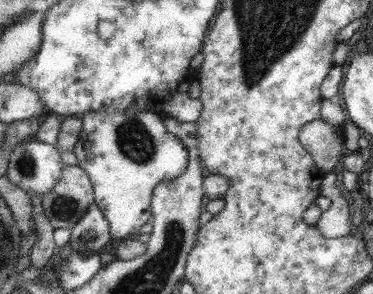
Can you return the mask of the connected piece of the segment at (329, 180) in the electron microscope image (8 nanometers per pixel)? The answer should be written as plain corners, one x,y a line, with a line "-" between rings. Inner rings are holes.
332,172
325,173
324,192
320,195
330,200
330,207
321,213
316,228
323,238
345,238
351,226
348,212
349,198
341,188
336,188
336,176

